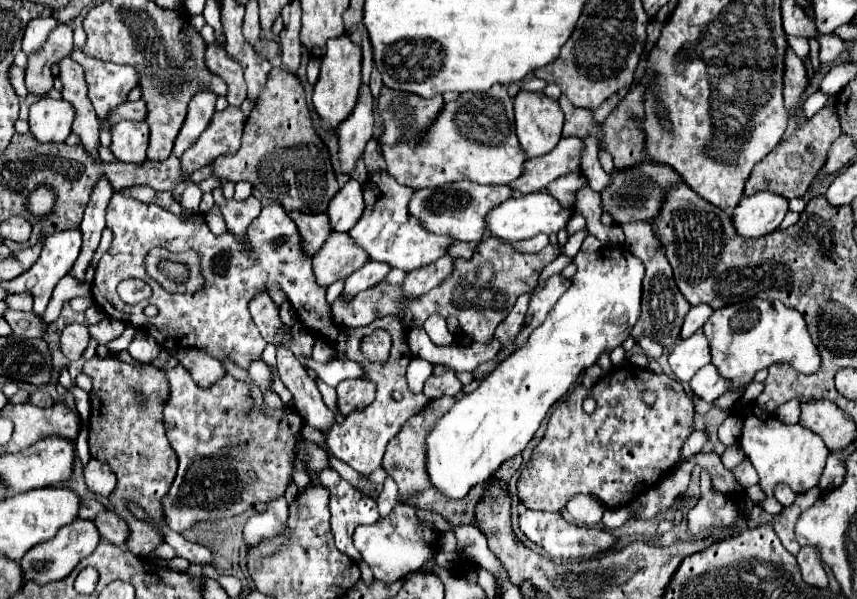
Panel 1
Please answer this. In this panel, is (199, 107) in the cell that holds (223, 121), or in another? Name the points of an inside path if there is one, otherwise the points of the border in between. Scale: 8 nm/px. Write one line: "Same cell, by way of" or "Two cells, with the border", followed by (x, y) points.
Two cells, with the border (180, 158), (188, 148), (191, 148), (198, 141), (198, 138), (208, 128), (214, 114), (217, 112)

